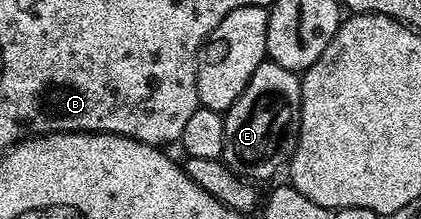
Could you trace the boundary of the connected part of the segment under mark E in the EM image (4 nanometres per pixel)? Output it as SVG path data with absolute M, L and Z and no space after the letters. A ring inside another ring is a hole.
M269 58L263 60L260 66L256 66L256 74L252 74L248 86L244 86L240 98L236 98L234 105L224 114L226 121L224 122L224 150L220 157L222 163L227 168L232 169L237 176L243 176L251 182L268 179L278 168L278 139L289 128L291 131L292 125L297 121L301 110L302 81L299 73L284 70L284 66L272 62Z

